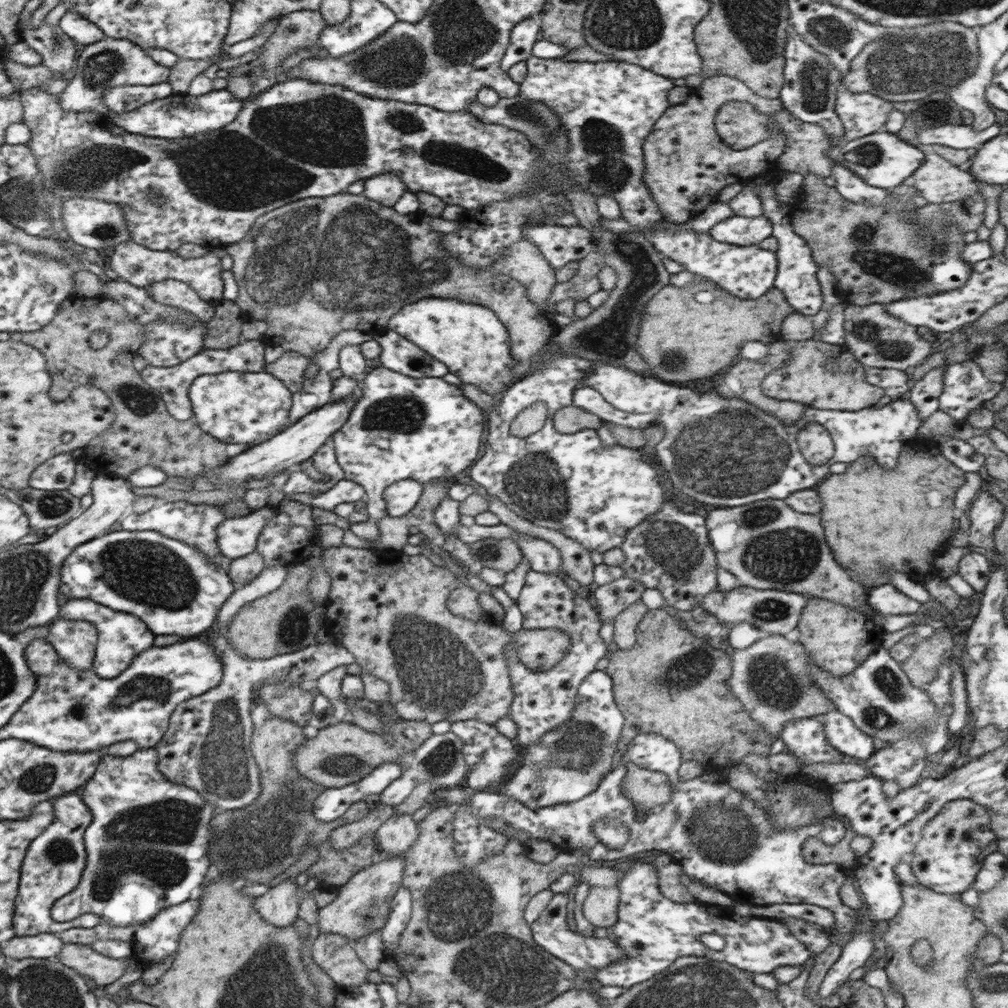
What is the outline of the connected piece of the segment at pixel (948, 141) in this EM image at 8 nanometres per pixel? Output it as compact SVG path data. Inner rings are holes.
M946 124L920 132L917 136L917 142L928 146L938 144L958 150L976 151L984 142L996 138L998 132L1000 132L998 124L994 124L982 132L974 132L972 126Z

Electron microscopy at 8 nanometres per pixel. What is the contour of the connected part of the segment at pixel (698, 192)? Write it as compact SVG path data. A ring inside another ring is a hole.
M728 75L706 77L698 88L692 90L688 100L682 104L670 105L644 140L643 182L651 198L658 204L664 220L686 224L700 214L710 202L714 202L710 198L718 198L722 189L732 182L738 182L732 180L732 176L738 176L740 170L750 170L752 174L756 172L756 175L780 170L777 159L783 155L786 144L785 137L777 127L773 126L771 136L767 140L746 149L732 149L720 139L715 130L716 113L724 103L734 100L749 102L757 112L767 116L784 110L780 99L762 97L752 92L752 89L737 78ZM694 162L702 166L702 170L712 170L714 166L720 166L720 170L736 172L692 172Z

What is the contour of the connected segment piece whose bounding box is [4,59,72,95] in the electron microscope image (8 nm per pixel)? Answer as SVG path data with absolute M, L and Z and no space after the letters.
M8 59L4 66L8 70L8 79L14 84L20 84L21 91L47 85L49 92L52 95L57 95L68 88L70 81L72 81L71 76L55 78L54 74L50 72L50 68L44 64L26 66Z

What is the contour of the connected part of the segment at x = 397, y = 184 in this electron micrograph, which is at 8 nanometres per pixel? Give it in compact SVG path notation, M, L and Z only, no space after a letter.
M378 174L365 181L365 190L362 193L368 199L380 204L393 207L409 189L396 174Z

